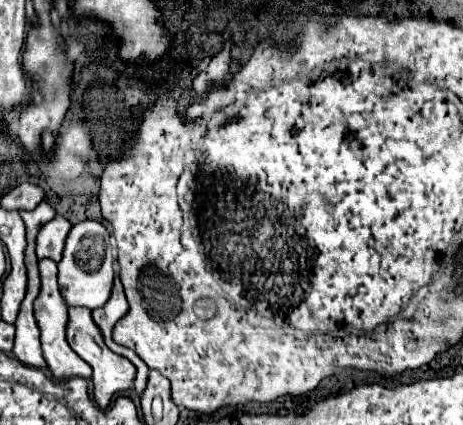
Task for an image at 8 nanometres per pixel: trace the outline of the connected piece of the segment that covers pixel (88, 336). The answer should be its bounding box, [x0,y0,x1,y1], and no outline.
[67,308,135,408]

